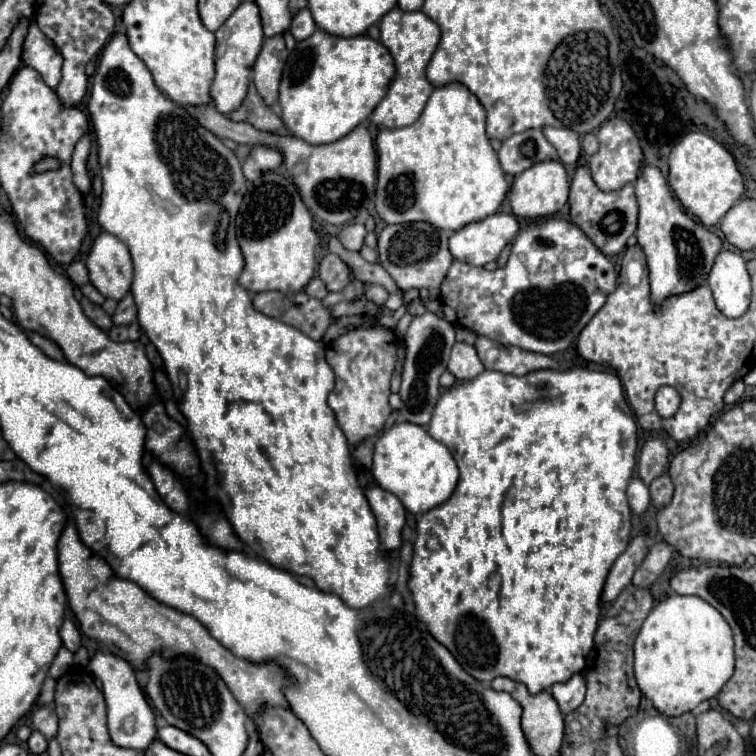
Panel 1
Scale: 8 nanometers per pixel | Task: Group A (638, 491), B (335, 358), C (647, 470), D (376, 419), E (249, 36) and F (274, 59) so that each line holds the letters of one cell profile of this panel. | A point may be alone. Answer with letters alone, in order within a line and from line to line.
A
B D
C
E
F

